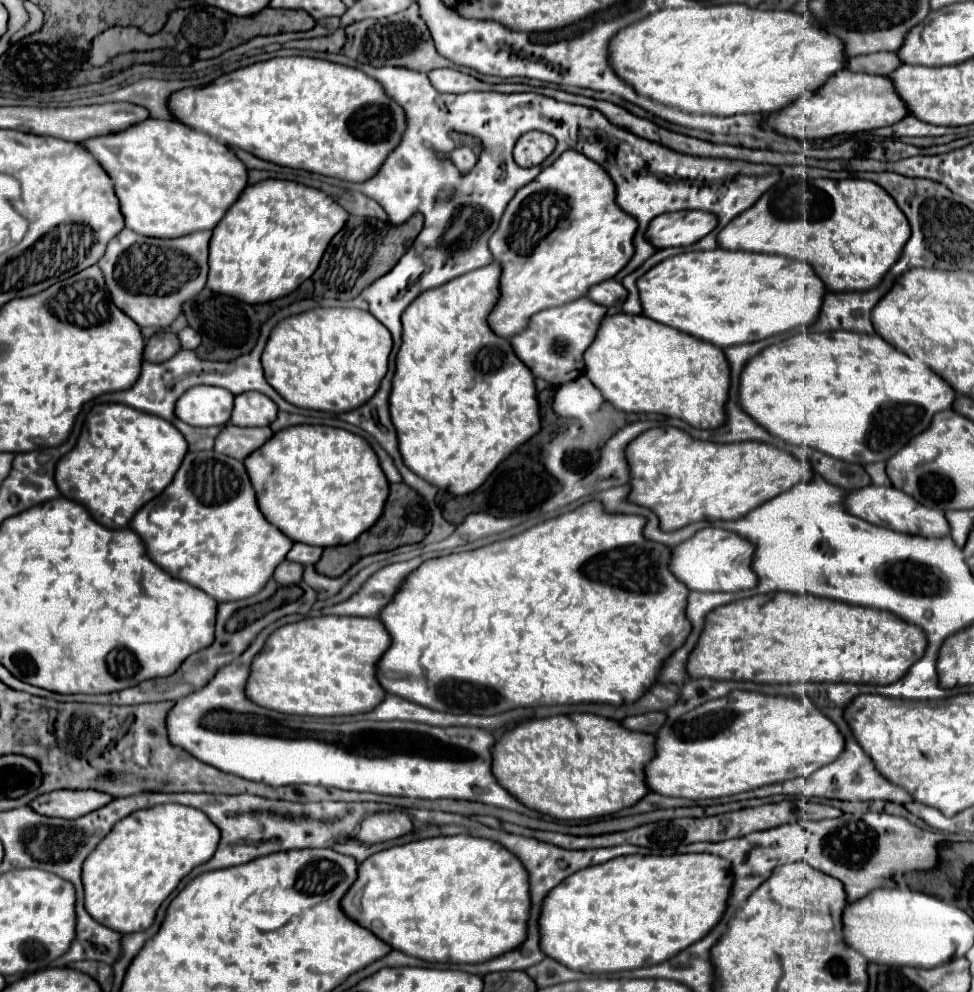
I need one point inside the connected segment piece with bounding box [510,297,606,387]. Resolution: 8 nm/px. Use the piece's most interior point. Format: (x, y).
(572, 326)

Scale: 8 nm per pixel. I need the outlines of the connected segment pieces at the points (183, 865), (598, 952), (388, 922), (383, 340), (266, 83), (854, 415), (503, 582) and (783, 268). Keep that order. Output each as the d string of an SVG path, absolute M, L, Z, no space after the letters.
M154 805L150 809L140 809L120 819L118 825L100 841L100 845L86 857L82 869L82 885L84 885L84 907L92 919L114 929L118 933L136 933L140 929L148 929L152 925L152 917L162 901L176 889L182 877L186 877L196 865L206 863L218 845L220 831L216 825L194 807L186 805Z
M710 853L614 857L604 865L572 873L568 881L562 881L562 885L548 891L538 921L540 949L546 957L582 973L616 973L668 961L708 935L720 921L730 885L732 869L728 869L728 861Z
M454 835L420 839L374 853L358 865L358 877L340 901L342 913L372 931L392 949L432 963L488 961L514 949L526 937L528 873L508 849L494 841Z
M316 307L282 319L262 353L266 381L292 405L344 413L360 407L378 391L388 371L392 337L376 317L360 309Z
M276 57L226 73L202 87L178 89L168 97L168 109L170 115L186 127L206 133L234 149L248 151L258 159L354 183L366 181L380 169L406 129L404 111L384 95L378 81L360 69L310 57Z
M854 331L798 333L754 355L740 373L738 405L770 435L790 443L812 447L846 463L868 465L888 461L908 439L928 429L932 417L952 407L954 389L928 365L910 359L878 335Z
M588 501L578 509L538 523L520 535L484 545L480 549L452 553L446 557L436 557L424 561L404 585L398 587L388 607L380 611L380 621L384 623L392 643L388 651L376 663L376 681L390 695L402 697L406 701L418 703L432 711L444 713L474 713L474 715L498 715L516 707L540 707L540 705L572 705L572 703L634 703L644 691L656 681L662 661L678 649L688 633L690 623L684 615L688 589L668 573L668 551L670 547L646 541L642 537L644 517L638 515L608 515L600 501Z
M724 249L688 251L668 257L658 265L654 265L650 271L646 271L636 281L636 287L640 293L644 317L654 319L662 325L670 325L696 339L708 341L720 349L760 341L770 335L794 329L798 325L810 325L812 321L816 321L820 301L826 293L826 287L820 281L820 277L804 261L794 261L780 255L724 251Z

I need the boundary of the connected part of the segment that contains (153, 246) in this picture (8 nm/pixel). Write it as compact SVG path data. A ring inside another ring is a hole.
M124 227L108 243L104 257L98 261L114 305L140 327L168 327L182 313L180 305L206 285L208 241L208 231L196 231L176 239L154 239Z

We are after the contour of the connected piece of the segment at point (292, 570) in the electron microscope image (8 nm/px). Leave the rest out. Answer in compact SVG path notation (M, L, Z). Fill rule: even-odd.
M282 561L274 571L274 581L278 585L292 585L302 579L302 565L296 565L292 561Z

